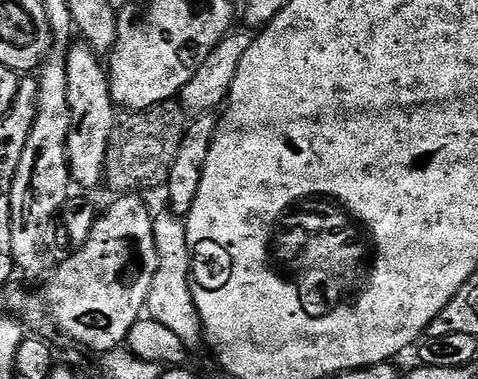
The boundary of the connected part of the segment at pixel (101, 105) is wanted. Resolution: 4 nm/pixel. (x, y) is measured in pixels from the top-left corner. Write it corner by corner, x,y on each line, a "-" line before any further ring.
84,41
76,43
74,42
63,55
67,69
67,101
71,105
67,157
72,182
81,186
78,188
89,189
85,187
102,186
107,145
119,115
115,110
113,94
109,88
109,73
102,56
95,54

